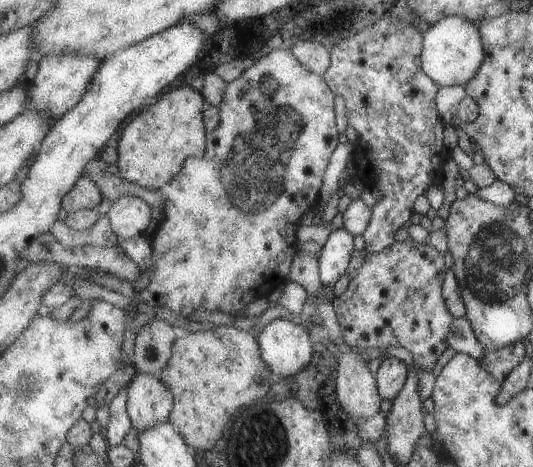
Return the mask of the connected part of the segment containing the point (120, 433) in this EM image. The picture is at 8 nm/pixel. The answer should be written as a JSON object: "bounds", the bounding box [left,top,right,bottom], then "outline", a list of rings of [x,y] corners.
{"bounds":[103,383,134,446],"outline":[[[127,383],[119,394],[109,404],[110,421],[103,431],[108,446],[117,446],[125,440],[127,432],[134,427],[130,412],[127,408],[130,399],[130,384]]]}

